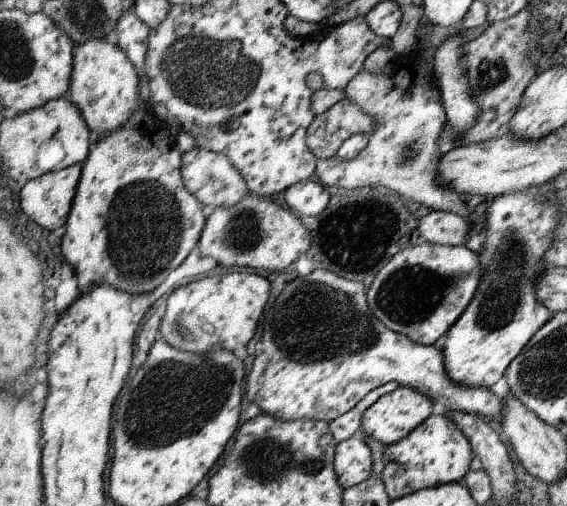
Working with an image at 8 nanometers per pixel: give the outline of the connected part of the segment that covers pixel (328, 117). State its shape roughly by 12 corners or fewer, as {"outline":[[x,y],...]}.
{"outline":[[345,97],[313,119],[307,144],[329,159],[374,118]]}

